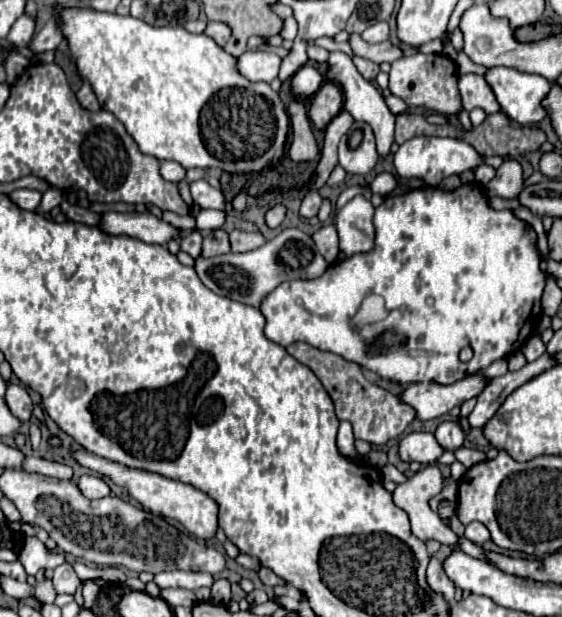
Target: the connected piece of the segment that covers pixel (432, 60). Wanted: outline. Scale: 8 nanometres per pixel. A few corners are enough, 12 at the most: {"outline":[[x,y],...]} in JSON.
{"outline":[[446,55],[392,63],[390,91],[408,107],[442,115],[462,109]]}

